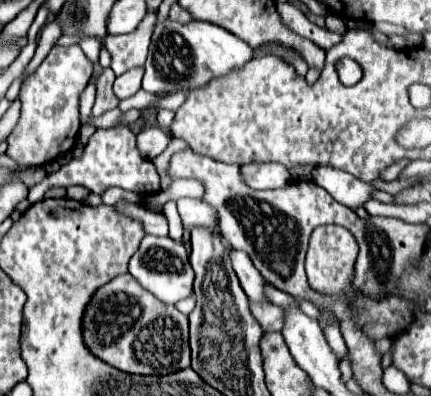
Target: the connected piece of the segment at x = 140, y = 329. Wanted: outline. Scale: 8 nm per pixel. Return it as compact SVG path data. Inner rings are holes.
M123 274L95 292L83 316L83 336L95 356L123 372L155 376L173 374L191 364L189 318L179 316L181 314L173 314L173 308L147 292L131 274ZM183 326L185 336L181 332Z

